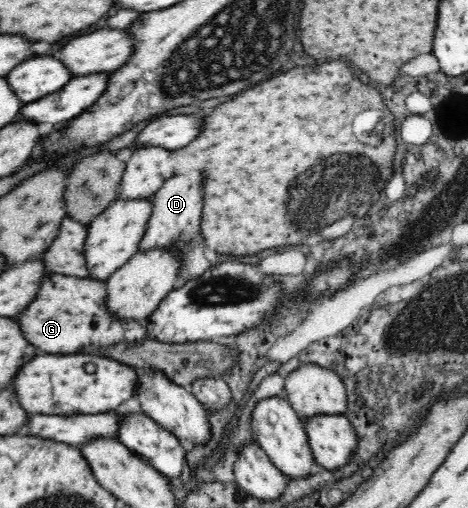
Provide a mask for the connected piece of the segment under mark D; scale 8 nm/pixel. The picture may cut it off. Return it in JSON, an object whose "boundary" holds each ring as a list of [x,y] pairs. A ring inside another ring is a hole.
{"boundary":[[[191,171],[185,175],[169,177],[163,187],[152,195],[152,214],[149,216],[145,233],[138,245],[138,251],[147,249],[161,249],[174,245],[180,253],[182,262],[178,271],[179,284],[185,283],[195,277],[201,277],[211,265],[203,253],[203,237],[199,229],[201,221],[201,207],[203,207],[203,191],[201,191],[203,177],[199,171]]]}

